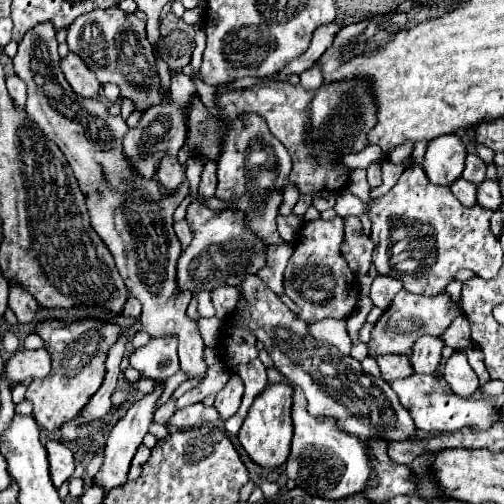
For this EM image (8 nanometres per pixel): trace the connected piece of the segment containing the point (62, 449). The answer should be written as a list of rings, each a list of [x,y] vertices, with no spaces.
[[[47,442],[47,458],[49,458],[49,474],[55,488],[61,488],[61,484],[73,474],[73,452],[63,442]]]

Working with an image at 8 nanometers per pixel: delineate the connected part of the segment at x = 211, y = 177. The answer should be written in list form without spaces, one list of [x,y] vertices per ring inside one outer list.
[[[207,160],[205,162],[205,170],[201,174],[201,182],[199,182],[199,194],[211,198],[215,196],[215,186],[217,186],[217,162],[215,160]]]

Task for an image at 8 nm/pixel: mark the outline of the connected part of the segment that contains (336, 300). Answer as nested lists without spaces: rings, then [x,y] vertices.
[[[335,216],[333,220],[315,220],[305,222],[299,234],[293,256],[289,258],[285,270],[285,296],[291,298],[299,308],[299,318],[307,324],[315,324],[325,318],[347,318],[357,304],[359,284],[345,258],[341,256],[343,242],[343,218]]]

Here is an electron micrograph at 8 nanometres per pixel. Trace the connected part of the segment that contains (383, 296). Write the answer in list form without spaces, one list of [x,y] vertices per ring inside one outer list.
[[[377,276],[373,280],[373,286],[371,286],[371,300],[375,302],[377,308],[381,310],[387,310],[389,304],[393,302],[393,296],[403,288],[401,282],[393,280],[393,278],[385,278],[385,276]]]

